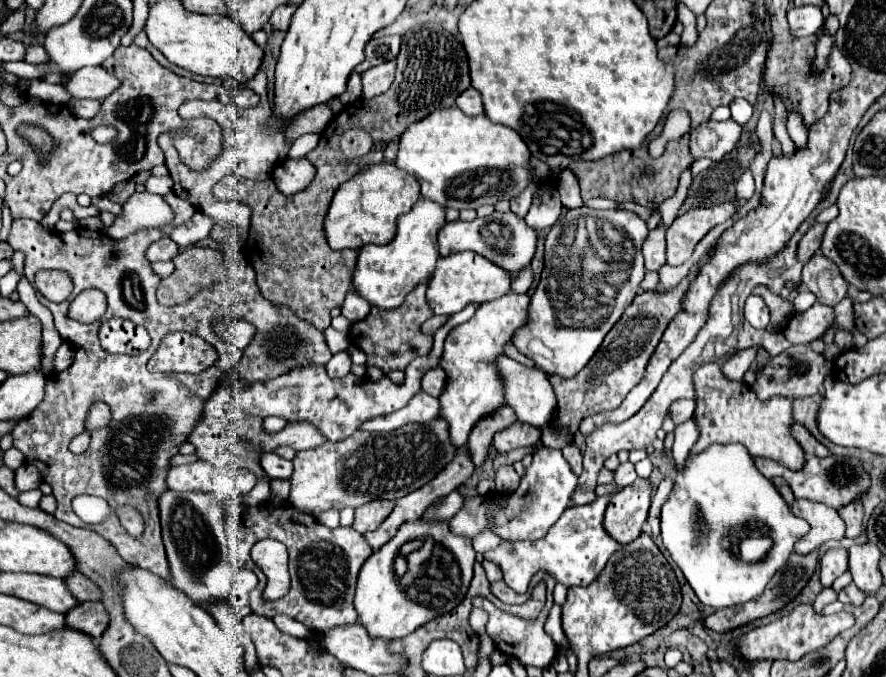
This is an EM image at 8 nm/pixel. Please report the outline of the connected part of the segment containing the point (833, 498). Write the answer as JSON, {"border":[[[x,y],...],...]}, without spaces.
{"border":[[[826,456],[826,458],[808,458],[804,468],[802,470],[788,470],[780,464],[776,464],[774,460],[768,460],[768,458],[752,458],[754,460],[754,466],[766,476],[766,478],[774,478],[774,476],[782,476],[796,498],[806,498],[806,500],[812,500],[812,502],[822,502],[830,508],[840,508],[842,504],[848,504],[852,500],[856,500],[862,492],[868,490],[868,474],[860,468],[860,462],[856,458],[852,458],[850,462],[846,460],[846,472],[844,472],[844,458],[842,456]]]}

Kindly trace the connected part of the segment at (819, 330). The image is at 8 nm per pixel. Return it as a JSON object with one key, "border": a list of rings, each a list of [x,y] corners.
{"border":[[[814,304],[808,312],[798,312],[790,318],[788,326],[782,330],[784,338],[794,344],[810,344],[822,338],[826,328],[834,322],[834,310],[824,304]]]}

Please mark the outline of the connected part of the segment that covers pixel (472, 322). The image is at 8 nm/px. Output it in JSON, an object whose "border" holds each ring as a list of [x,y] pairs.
{"border":[[[506,294],[498,300],[482,304],[468,322],[452,328],[446,336],[444,354],[440,358],[440,368],[446,372],[446,386],[438,398],[440,412],[436,418],[448,422],[450,444],[454,448],[468,442],[472,426],[484,418],[484,414],[490,414],[504,404],[502,384],[494,366],[494,358],[502,354],[502,346],[510,342],[514,330],[526,322],[528,304],[528,294]]]}

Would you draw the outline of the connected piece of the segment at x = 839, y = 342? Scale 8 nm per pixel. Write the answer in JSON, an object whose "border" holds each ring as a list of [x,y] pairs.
{"border":[[[838,328],[838,330],[836,330],[836,336],[834,336],[834,344],[836,344],[840,350],[852,348],[852,332]]]}

